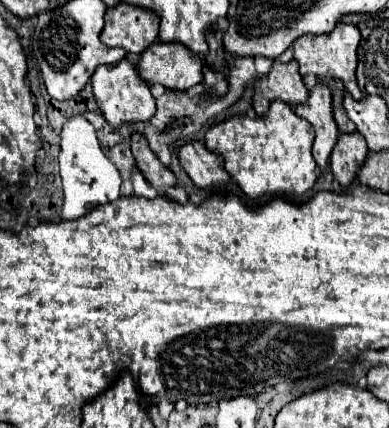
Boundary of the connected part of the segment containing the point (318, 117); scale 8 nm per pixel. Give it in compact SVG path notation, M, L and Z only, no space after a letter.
M317 83L311 89L309 101L295 107L295 113L303 119L307 119L315 129L315 141L313 141L313 157L321 171L329 167L329 155L339 139L337 123L333 117L333 105L331 105L331 91L327 85Z

